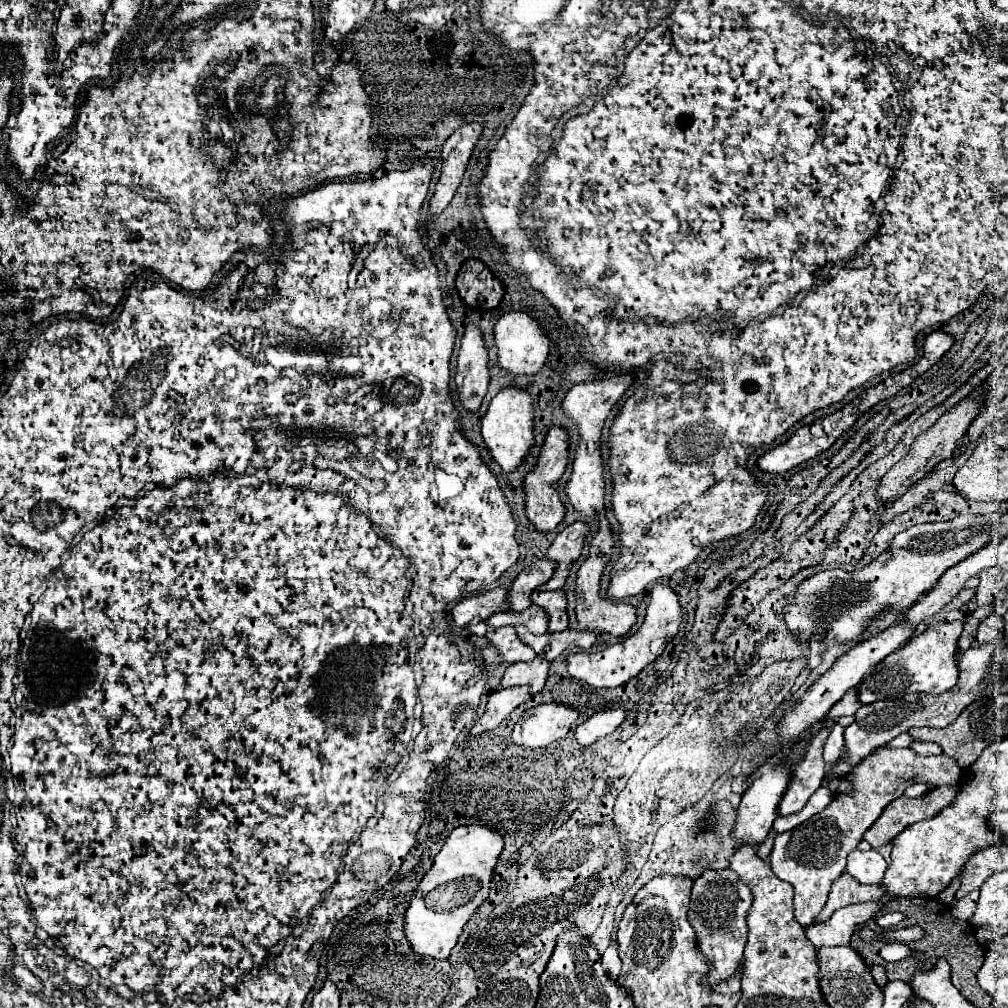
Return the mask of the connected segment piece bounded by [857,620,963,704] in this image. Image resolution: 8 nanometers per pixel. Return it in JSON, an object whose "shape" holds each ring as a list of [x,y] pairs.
{"shape":[[[959,620],[955,622],[935,622],[929,624],[925,632],[915,634],[909,638],[905,646],[895,650],[893,654],[885,656],[869,676],[863,678],[857,690],[857,698],[861,704],[871,704],[877,700],[891,700],[901,698],[905,694],[913,692],[929,692],[929,694],[941,694],[953,684],[957,684],[957,638],[961,634],[963,624]]]}

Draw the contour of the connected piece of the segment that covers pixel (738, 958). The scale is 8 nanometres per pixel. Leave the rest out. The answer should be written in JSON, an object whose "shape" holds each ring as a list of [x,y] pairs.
{"shape":[[[729,868],[705,870],[699,878],[693,880],[689,924],[697,934],[699,950],[711,964],[709,974],[705,974],[705,984],[717,986],[717,982],[725,982],[725,978],[731,978],[739,964],[743,962],[743,950],[747,944],[745,918],[751,902],[753,902],[751,890]]]}

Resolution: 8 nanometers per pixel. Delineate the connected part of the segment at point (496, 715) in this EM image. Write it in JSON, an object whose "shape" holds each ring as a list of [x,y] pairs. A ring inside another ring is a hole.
{"shape":[[[519,686],[519,688],[503,688],[503,690],[493,692],[489,696],[485,714],[471,728],[471,734],[481,734],[485,730],[493,730],[495,726],[499,726],[527,698],[529,698],[529,688],[525,688],[525,686]]]}

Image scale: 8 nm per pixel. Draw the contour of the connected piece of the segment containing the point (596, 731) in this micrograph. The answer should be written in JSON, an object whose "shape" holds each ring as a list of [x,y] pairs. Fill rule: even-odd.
{"shape":[[[607,708],[607,710],[595,712],[583,724],[577,726],[575,738],[583,746],[593,744],[597,738],[603,738],[603,736],[611,734],[623,722],[623,718],[625,718],[623,708]]]}

